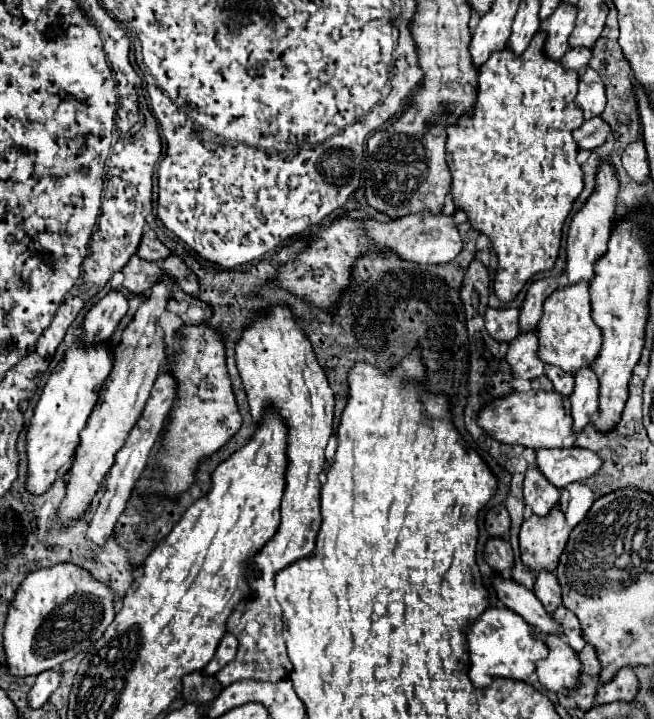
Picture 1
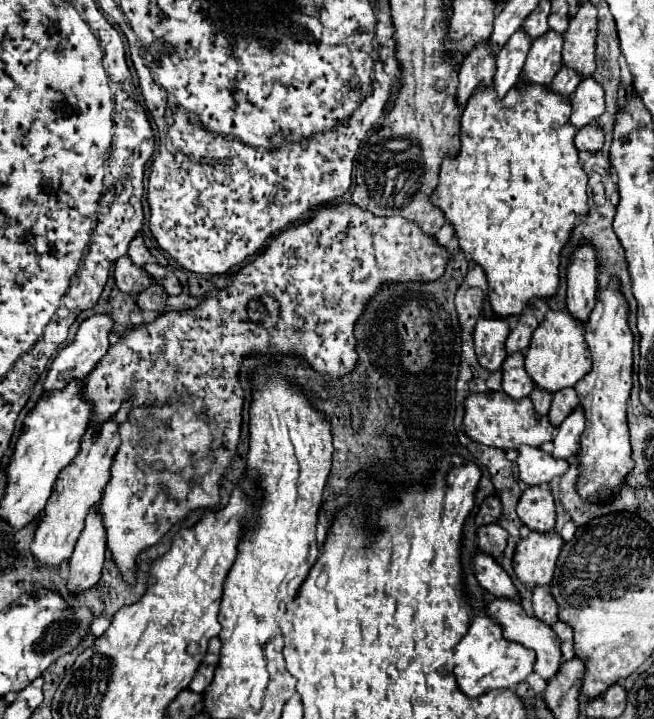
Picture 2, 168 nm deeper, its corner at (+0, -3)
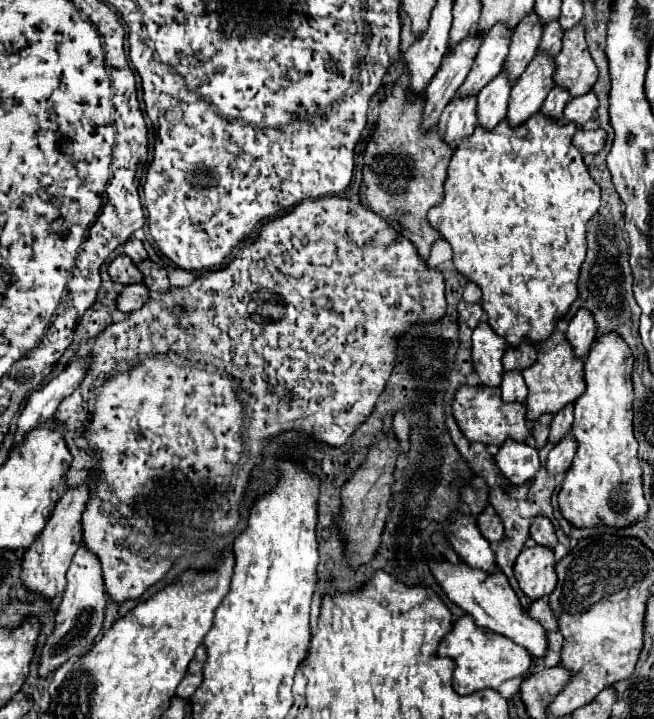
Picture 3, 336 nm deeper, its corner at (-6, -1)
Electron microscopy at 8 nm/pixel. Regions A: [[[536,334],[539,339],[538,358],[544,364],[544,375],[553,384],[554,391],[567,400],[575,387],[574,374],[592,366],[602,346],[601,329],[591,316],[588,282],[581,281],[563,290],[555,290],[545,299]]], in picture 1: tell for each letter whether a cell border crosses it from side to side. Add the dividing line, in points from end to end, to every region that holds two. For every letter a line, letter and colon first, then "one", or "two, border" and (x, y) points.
A: two, border (544, 365), (549, 364), (560, 367), (566, 373), (573, 375)

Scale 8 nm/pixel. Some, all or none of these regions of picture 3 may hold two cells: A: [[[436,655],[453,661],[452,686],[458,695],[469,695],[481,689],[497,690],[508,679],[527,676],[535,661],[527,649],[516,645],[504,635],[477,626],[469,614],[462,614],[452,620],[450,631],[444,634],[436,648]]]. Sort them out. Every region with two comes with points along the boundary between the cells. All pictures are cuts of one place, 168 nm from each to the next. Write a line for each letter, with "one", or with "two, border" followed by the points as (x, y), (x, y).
A: one

